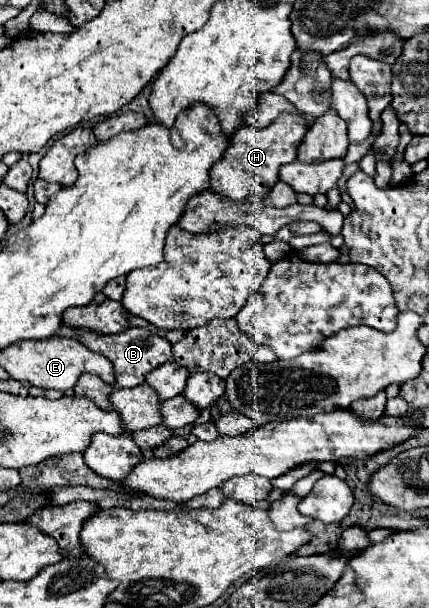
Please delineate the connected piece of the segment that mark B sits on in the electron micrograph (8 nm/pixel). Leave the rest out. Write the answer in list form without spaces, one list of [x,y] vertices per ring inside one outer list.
[[[131,327],[127,331],[121,331],[119,335],[99,335],[99,333],[89,333],[85,329],[77,329],[77,333],[79,333],[81,343],[85,343],[91,351],[105,355],[113,363],[117,387],[137,387],[143,383],[145,373],[173,359],[171,343],[165,337],[159,337],[143,327]]]

